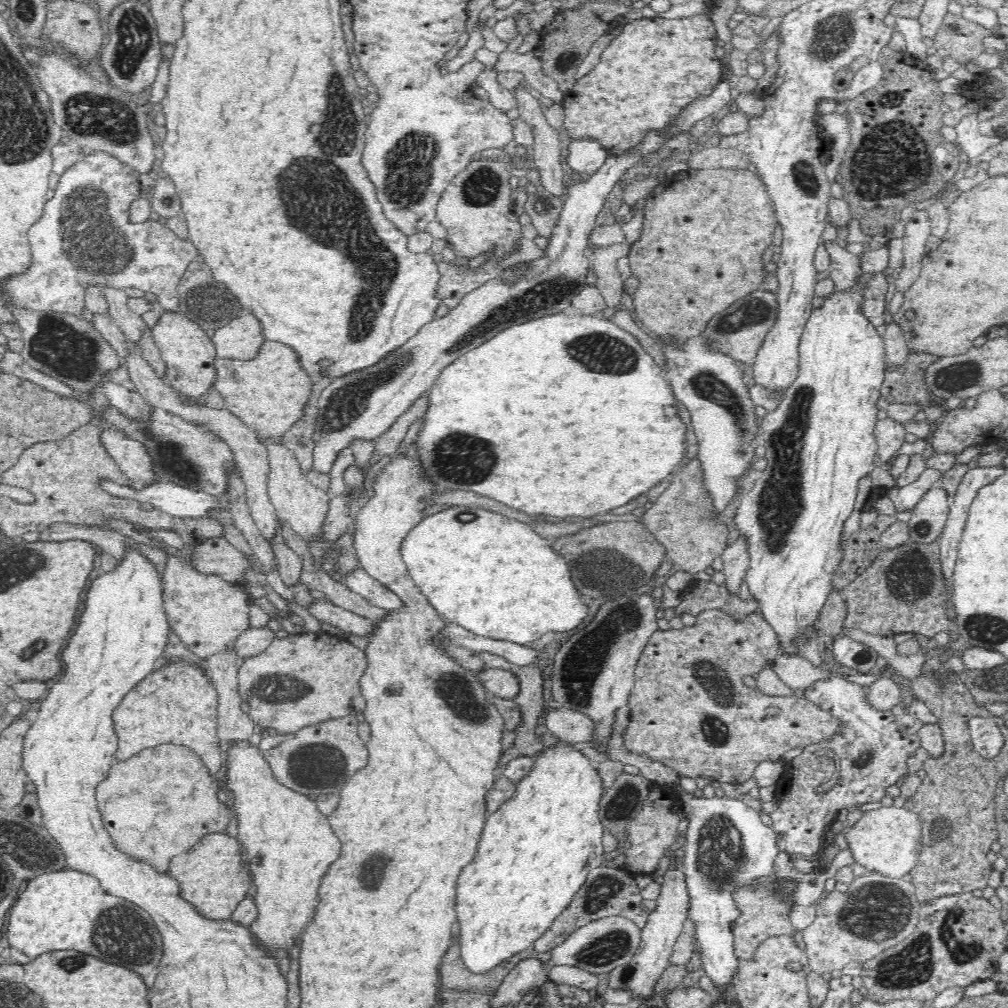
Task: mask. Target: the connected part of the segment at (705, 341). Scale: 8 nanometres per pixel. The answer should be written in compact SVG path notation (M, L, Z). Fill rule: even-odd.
M756 289L742 298L733 300L719 312L712 313L701 326L702 330L698 332L698 337L702 338L702 345L704 345L706 350L712 353L722 354L740 367L751 366L754 362L756 352L758 352L761 345L765 342L765 338L769 334L772 326L774 326L776 319L777 298L775 297L775 293L765 289Z

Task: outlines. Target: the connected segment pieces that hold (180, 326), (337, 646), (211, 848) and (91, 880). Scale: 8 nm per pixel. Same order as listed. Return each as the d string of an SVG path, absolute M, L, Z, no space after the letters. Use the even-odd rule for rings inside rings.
M161 309L152 324L150 334L165 363L167 369L165 381L168 385L174 388L178 394L202 401L216 375L214 367L212 367L212 360L217 355L208 333L195 321L191 321L182 314L179 309Z
M322 631L319 632L298 632L298 634L289 634L289 636L282 636L282 638L272 637L267 644L267 647L257 654L256 656L243 659L240 670L237 670L237 688L240 688L239 694L241 698L248 702L248 716L252 717L252 720L260 726L265 728L272 727L275 730L288 732L289 734L302 728L304 725L311 726L312 724L318 724L318 722L327 721L329 719L340 718L352 714L351 701L353 697L361 695L361 688L359 687L359 680L368 666L368 659L365 650L360 650L356 646L352 645L348 640L338 640L338 635L330 635ZM246 674L248 674L248 684L252 682L254 688L246 689Z
M210 833L202 836L190 851L170 858L166 875L176 883L177 897L187 902L198 916L210 920L230 918L248 891L251 878L243 865L238 842L225 833Z
M72 867L42 872L39 876L30 878L24 889L19 889L17 894L9 906L3 930L10 946L14 946L30 958L38 956L42 951L56 949L80 951L103 962L131 970L142 978L146 986L153 983L162 953L159 950L160 934L152 917L140 906L132 904L132 901L104 891L95 876Z

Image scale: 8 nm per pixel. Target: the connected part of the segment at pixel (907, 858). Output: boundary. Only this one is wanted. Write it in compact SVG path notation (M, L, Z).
M901 804L870 808L850 828L844 830L848 847L856 862L886 876L904 876L917 864L922 846L921 822L918 814Z

